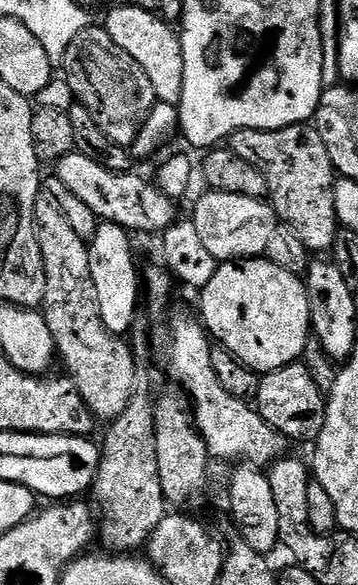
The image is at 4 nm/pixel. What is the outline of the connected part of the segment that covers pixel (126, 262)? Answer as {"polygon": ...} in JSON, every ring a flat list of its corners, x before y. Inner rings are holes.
{"polygon":[[100,222,97,233,89,240,87,249,89,265,93,273,93,285,97,285,99,316,101,321,105,321,105,329,109,329,114,335,126,336,135,326,135,320,140,314,141,271,135,268,131,239,129,232,116,223]]}

